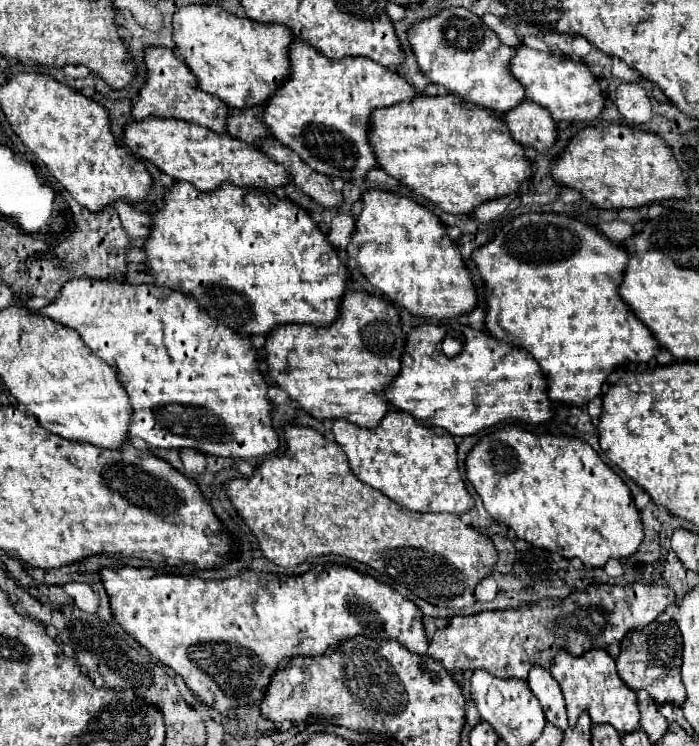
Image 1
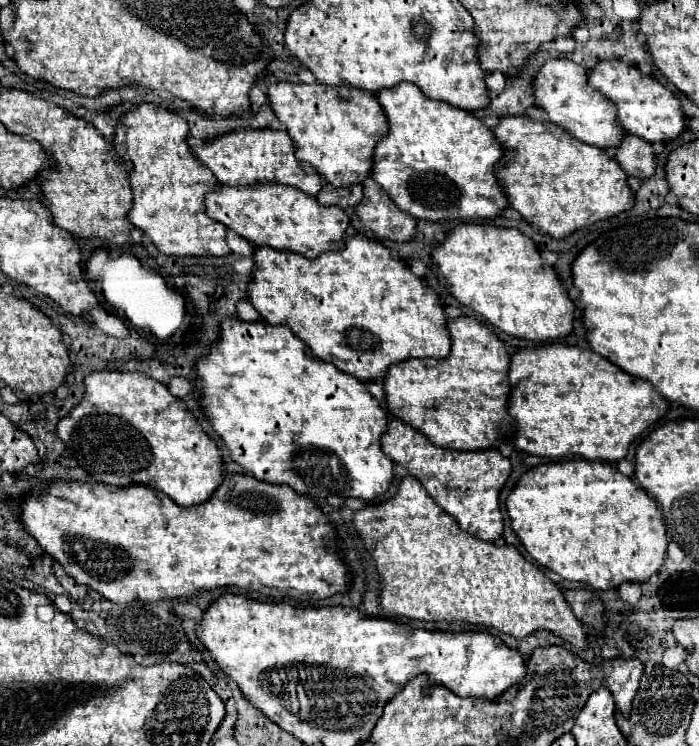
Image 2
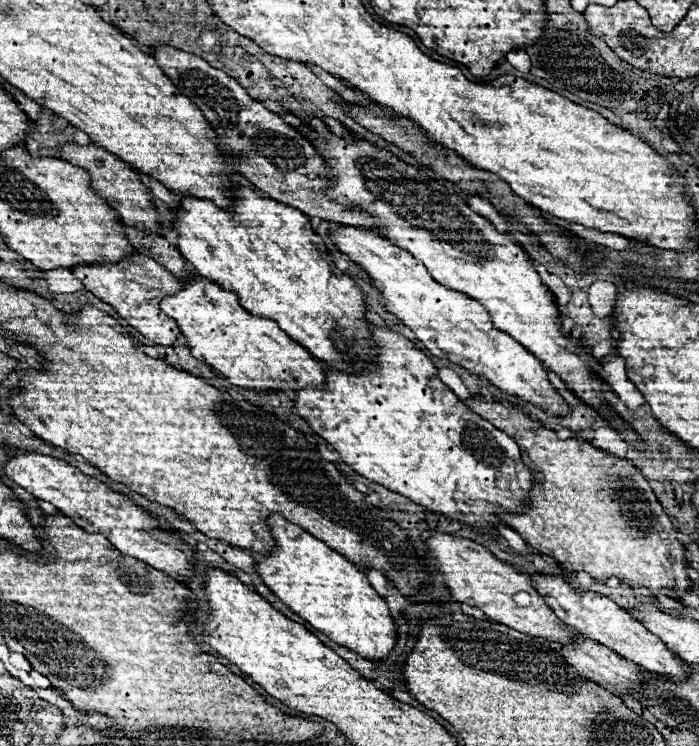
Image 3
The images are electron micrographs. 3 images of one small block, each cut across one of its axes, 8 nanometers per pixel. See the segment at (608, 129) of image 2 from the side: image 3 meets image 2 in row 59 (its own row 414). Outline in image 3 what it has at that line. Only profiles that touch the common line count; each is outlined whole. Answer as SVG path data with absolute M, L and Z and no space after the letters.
M340 224L330 228L330 240L342 254L368 272L368 276L376 282L374 288L382 294L386 310L400 318L434 356L448 358L478 376L486 376L496 388L520 396L544 408L548 414L570 414L570 404L554 392L548 374L536 356L506 332L492 332L494 326L490 314L476 300L434 282L424 264L374 230L358 230L356 226Z

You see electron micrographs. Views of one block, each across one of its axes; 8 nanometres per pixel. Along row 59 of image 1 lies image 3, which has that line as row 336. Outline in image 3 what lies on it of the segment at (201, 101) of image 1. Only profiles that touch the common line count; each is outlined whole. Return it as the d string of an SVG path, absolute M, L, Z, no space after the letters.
M132 252L116 264L78 264L72 268L72 274L82 280L86 290L90 290L96 298L114 306L116 312L148 340L160 346L172 346L178 340L180 328L172 318L162 314L158 306L164 296L170 296L178 290L178 278L174 278L174 274L170 274L152 258Z

